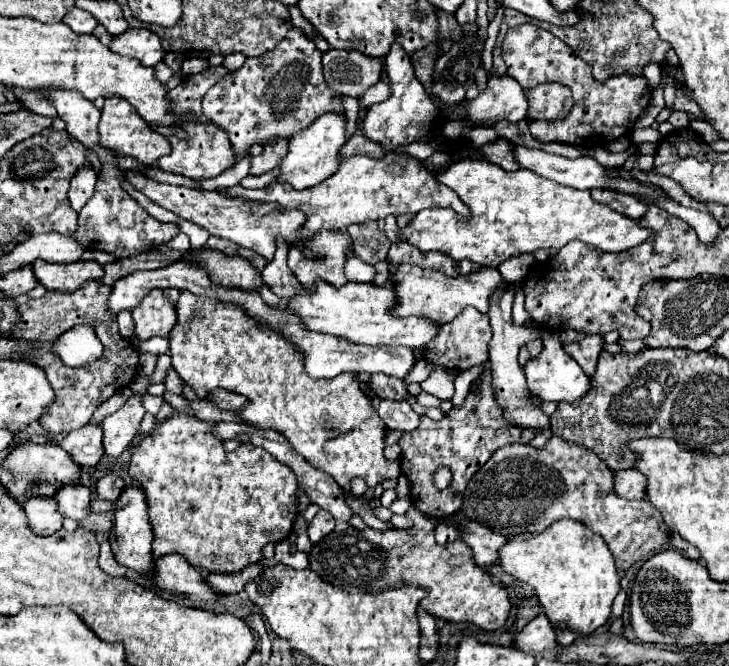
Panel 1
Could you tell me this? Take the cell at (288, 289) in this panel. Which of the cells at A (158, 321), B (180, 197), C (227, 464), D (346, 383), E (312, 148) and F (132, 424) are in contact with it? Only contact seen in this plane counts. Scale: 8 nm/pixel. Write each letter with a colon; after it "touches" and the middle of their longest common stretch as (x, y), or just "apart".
A: apart
B: touches (275, 245)
C: apart
D: apart
E: apart
F: apart

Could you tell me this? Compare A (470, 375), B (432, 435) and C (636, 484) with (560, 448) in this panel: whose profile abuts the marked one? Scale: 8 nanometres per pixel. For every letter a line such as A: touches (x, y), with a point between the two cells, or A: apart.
A: apart
B: touches (485, 463)
C: touches (619, 495)

